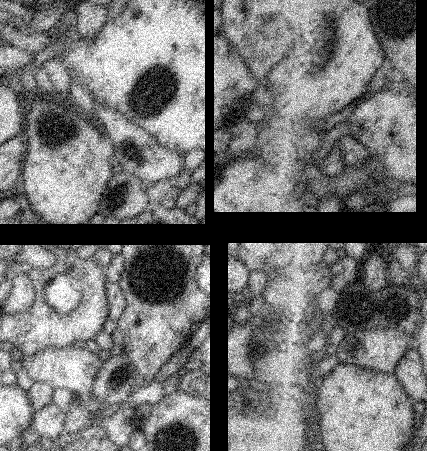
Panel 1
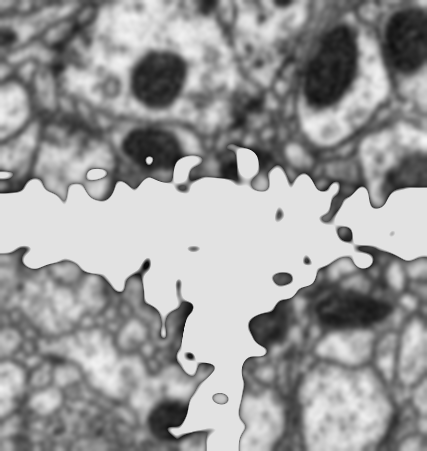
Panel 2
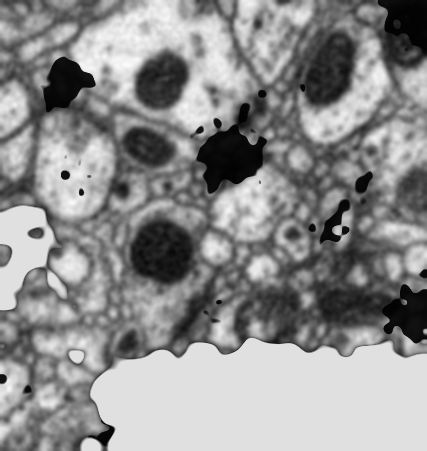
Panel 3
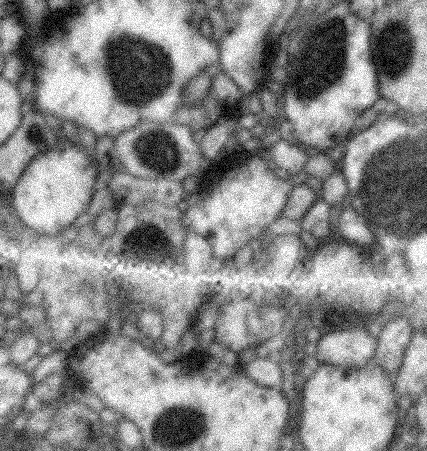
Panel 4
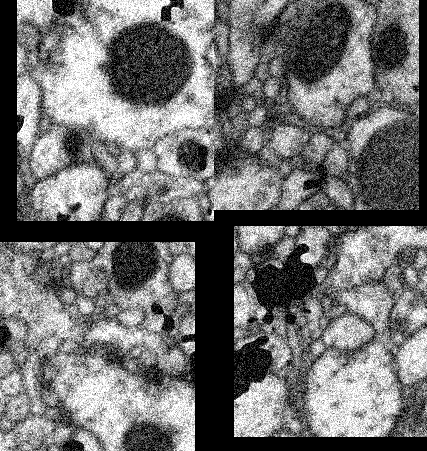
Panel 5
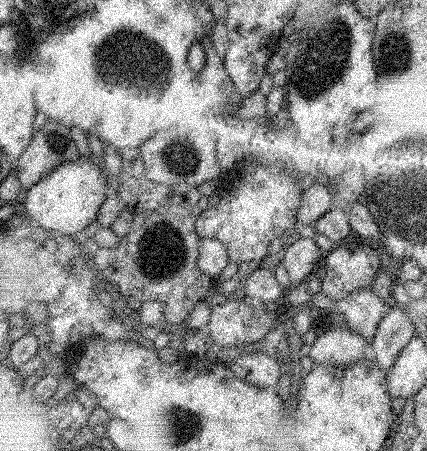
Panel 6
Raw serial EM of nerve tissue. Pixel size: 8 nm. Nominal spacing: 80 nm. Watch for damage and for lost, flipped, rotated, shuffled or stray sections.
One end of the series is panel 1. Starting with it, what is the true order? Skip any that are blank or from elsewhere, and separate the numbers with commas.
1, 3, 2, 4, 6, 5

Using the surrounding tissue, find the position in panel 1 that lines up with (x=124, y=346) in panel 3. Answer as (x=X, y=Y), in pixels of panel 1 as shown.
(x=118, y=375)

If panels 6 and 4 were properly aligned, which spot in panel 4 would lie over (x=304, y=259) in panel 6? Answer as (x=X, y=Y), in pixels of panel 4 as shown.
(x=287, y=258)

